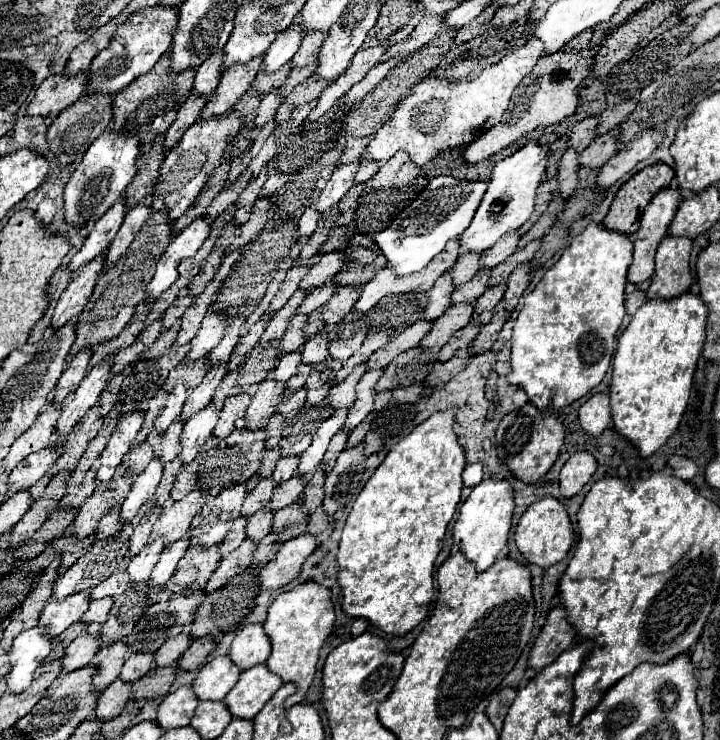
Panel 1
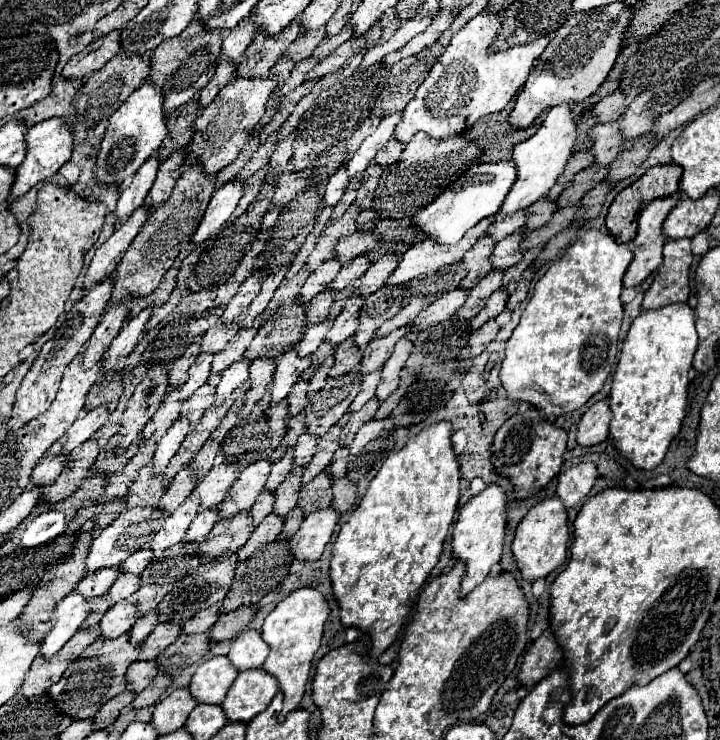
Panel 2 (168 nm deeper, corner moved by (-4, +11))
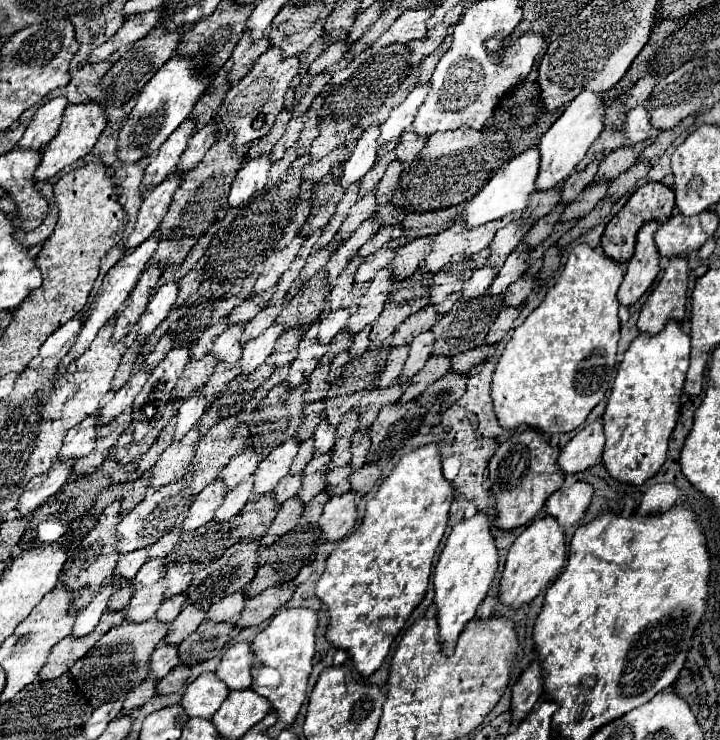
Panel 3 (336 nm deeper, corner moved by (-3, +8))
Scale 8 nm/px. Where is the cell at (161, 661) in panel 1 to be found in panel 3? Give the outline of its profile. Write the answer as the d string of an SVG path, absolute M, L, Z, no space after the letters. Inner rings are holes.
M233 593L233 595L227 595L225 599L217 601L211 605L211 609L207 611L207 619L211 621L229 621L229 623L235 623L241 615L245 607L245 595L243 593Z

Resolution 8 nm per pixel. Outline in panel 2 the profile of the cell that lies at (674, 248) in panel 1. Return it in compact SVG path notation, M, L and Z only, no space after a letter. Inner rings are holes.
M668 240L664 246L664 262L658 268L658 276L654 278L650 290L644 294L642 310L654 310L674 302L686 302L690 296L690 264L690 240Z

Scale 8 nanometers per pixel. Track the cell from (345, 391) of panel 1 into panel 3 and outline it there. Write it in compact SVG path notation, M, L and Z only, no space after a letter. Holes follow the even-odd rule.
M425 307L421 311L417 311L415 315L411 315L407 321L403 321L397 329L395 335L391 335L391 347L401 347L401 345L409 345L411 339L423 331L429 331L431 325L439 319L437 311L433 307Z

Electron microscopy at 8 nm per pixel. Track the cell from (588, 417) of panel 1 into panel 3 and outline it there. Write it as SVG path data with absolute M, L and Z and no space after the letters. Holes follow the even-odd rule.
M593 421L587 427L583 427L563 449L559 455L559 467L563 473L577 473L585 471L587 467L595 465L601 457L605 445L603 425L601 421Z

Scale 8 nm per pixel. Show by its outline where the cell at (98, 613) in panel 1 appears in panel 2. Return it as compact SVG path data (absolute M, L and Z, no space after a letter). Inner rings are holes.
M122 574L116 580L116 584L112 584L112 588L106 592L106 596L112 604L116 604L116 602L132 596L140 588L140 584L142 584L140 574Z

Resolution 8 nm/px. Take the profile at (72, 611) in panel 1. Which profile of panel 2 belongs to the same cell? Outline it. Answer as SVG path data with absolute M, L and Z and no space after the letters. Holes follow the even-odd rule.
M110 566L110 568L100 568L92 574L88 574L78 586L76 592L80 592L82 596L102 596L104 592L108 592L108 588L114 584L114 580L120 576L120 566Z

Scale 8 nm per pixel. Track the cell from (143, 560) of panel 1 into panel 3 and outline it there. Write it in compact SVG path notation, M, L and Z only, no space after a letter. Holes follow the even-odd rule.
M221 481L211 483L211 487L205 487L205 489L195 497L195 501L193 501L191 507L189 507L189 513L187 513L187 517L185 517L183 525L181 525L183 533L195 531L195 529L199 529L201 525L209 523L211 517L213 517L213 513L215 513L215 509L217 509L219 503L223 501L225 493L227 493L227 489L225 489L225 485L223 485Z

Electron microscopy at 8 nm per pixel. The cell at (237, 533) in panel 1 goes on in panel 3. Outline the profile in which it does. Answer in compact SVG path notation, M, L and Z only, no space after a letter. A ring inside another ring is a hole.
M301 473L299 475L287 475L287 477L283 477L277 483L275 491L273 491L275 503L285 503L287 499L295 497L295 493L299 491L299 487L301 487Z

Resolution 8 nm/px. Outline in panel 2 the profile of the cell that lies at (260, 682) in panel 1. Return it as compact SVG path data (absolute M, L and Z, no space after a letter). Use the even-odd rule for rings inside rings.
M262 668L240 672L222 702L222 710L230 722L248 724L256 714L268 708L276 692L276 682Z

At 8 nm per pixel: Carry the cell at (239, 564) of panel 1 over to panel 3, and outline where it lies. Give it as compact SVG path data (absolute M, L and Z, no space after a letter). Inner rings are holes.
M289 499L281 505L281 509L277 511L277 517L273 519L269 531L261 537L261 543L263 543L263 549L273 545L281 535L285 535L287 531L291 531L295 525L297 525L297 519L301 517L301 511L303 511L303 503L299 503L297 499Z

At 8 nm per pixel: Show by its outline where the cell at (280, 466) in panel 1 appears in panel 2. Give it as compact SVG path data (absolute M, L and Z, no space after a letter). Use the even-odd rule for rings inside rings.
M306 432L306 434L302 434L302 436L298 438L298 444L296 444L296 456L294 456L294 464L306 466L306 464L312 460L312 456L316 454L318 440L320 440L320 438L316 438L316 436L308 434L308 432Z

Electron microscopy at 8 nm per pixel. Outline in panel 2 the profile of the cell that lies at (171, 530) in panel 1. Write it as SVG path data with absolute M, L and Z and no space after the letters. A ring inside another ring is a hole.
M222 453L216 456L214 461L216 466L210 468L210 472L204 476L204 480L190 494L190 496L200 498L200 508L214 508L216 504L220 504L228 496L228 488L232 488L232 484L240 476L242 466L226 463L224 459L225 456Z

